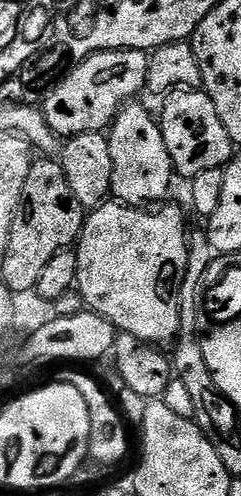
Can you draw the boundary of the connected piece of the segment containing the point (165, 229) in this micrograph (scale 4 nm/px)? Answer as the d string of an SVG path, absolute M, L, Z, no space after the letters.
M118 202L100 204L84 219L75 252L75 283L84 305L105 318L122 335L156 346L170 345L179 334L179 295L189 262L187 216L177 205L171 203L164 203L154 210Z

